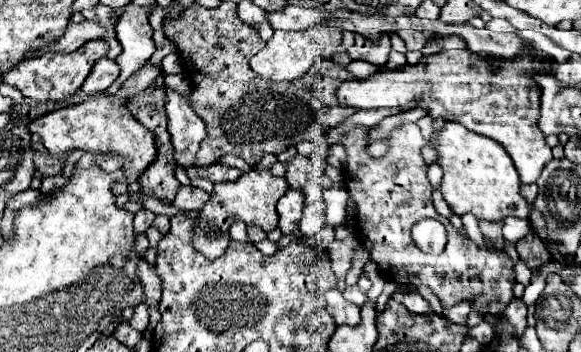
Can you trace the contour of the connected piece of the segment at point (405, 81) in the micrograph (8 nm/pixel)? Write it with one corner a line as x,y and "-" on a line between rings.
444,50
414,66
404,64
394,70
382,68
364,80
344,80
336,90
336,98
342,106
352,106
356,110
414,102
416,108
426,108
432,120
462,118
462,126
468,130
502,142
514,160
520,180
530,184
538,180
542,166
552,158
552,150
538,130
540,88
536,88
534,80
534,74
550,70
550,66
552,60
540,62
540,58
528,56
494,58
480,56
472,50

